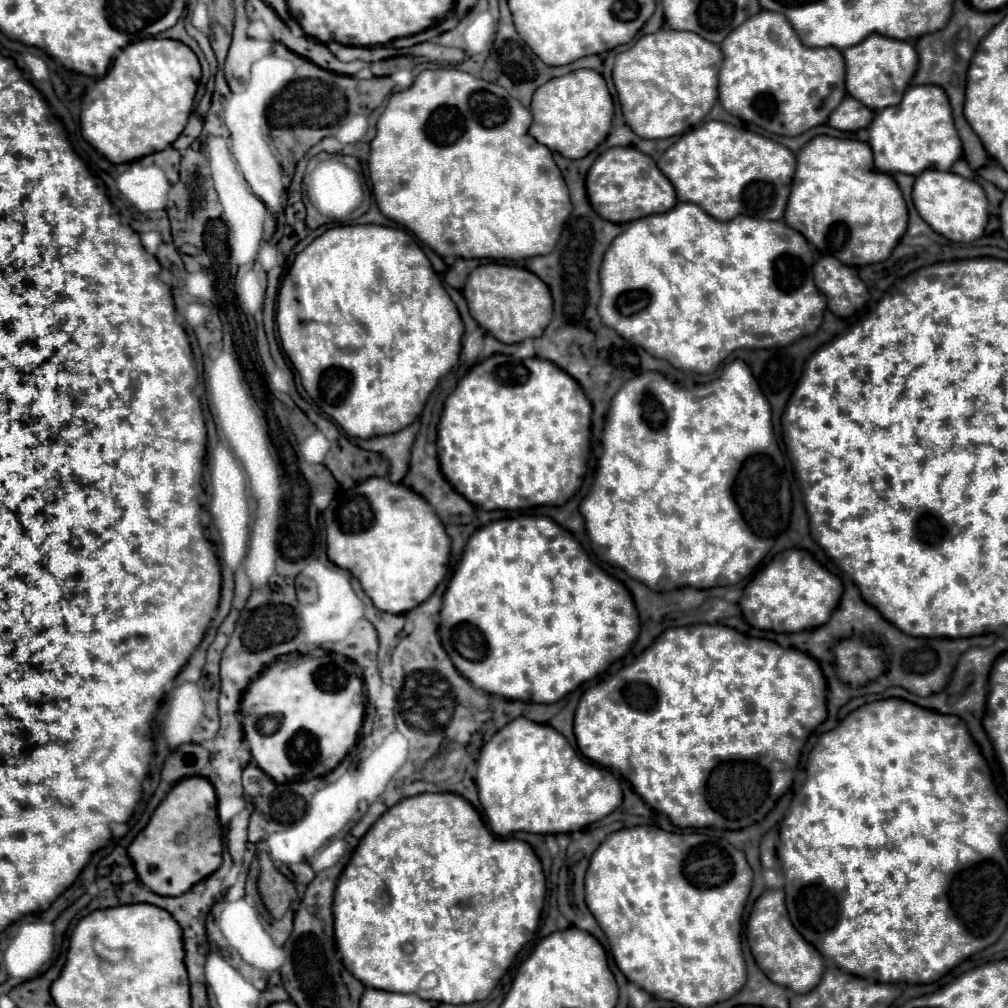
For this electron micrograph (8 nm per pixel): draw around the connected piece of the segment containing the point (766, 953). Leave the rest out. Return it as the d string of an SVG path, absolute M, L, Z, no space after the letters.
M768 889L756 899L754 909L748 917L746 931L756 965L766 973L772 983L788 987L794 993L810 993L820 983L824 961L820 953L816 953L816 949L812 949L812 945L808 945L804 937L800 937L800 933L796 933L796 929L792 927L784 905L784 891Z

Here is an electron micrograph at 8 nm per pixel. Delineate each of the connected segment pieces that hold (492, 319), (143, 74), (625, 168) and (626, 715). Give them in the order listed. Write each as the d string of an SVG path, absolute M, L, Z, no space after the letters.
M500 263L478 265L468 275L462 293L468 303L470 315L478 321L478 325L506 345L540 337L548 327L548 323L552 321L550 289L534 273L522 267L500 265Z
M144 39L124 47L104 77L82 99L80 131L108 161L126 163L162 151L178 139L192 111L200 63L180 41Z
M612 147L602 153L588 171L586 193L592 209L612 223L628 223L652 213L666 213L676 205L672 183L660 173L654 159L634 147Z
M688 625L688 627L670 627L666 629L632 665L620 669L612 679L588 689L574 715L574 735L578 749L590 761L616 769L626 777L634 791L658 813L670 817L676 827L716 827L716 829L744 829L762 821L776 801L788 791L798 767L800 751L808 735L826 719L826 679L820 671L820 665L810 655L798 649L782 649L778 643L768 639L746 637L736 629L724 625Z

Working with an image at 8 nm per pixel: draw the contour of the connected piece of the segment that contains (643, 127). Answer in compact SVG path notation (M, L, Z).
M664 26L658 33L640 37L630 49L616 55L614 61L614 87L622 107L626 125L642 139L668 139L698 125L718 99L718 71L722 65L722 53L716 43L704 41L696 33L672 31Z

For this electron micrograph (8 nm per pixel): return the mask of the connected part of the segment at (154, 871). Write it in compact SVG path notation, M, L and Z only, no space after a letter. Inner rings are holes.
M186 777L176 783L156 807L148 825L128 847L138 879L154 893L178 897L198 881L212 875L222 863L220 823L216 815L216 793L208 779Z

